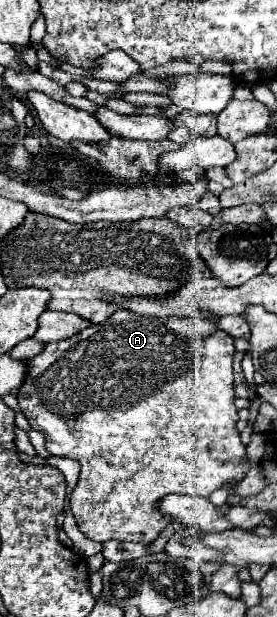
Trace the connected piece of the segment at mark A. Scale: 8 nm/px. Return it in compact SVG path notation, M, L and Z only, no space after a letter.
M119 309L113 313L113 317L109 317L107 323L89 325L81 333L77 333L69 339L63 339L63 341L45 343L45 347L39 355L25 361L25 365L29 365L29 373L25 375L25 381L17 393L19 409L27 417L31 427L45 435L47 451L51 455L77 459L81 463L79 481L73 489L71 513L75 517L79 531L87 539L99 541L99 543L105 543L111 539L151 543L157 539L161 529L171 523L167 517L163 517L157 511L157 501L161 497L165 497L169 493L189 493L189 495L207 497L209 493L213 493L215 489L221 489L229 481L243 479L247 475L247 471L249 471L247 453L245 453L245 447L243 447L239 433L235 429L235 423L239 421L239 417L237 417L237 409L233 405L233 399L235 399L235 395L233 395L233 367L231 367L233 353L235 353L233 337L229 333L217 329L217 325L213 321L197 319L197 317L191 317L191 319L187 319L187 317L167 317L167 319L141 317L141 315L133 315L129 311Z

